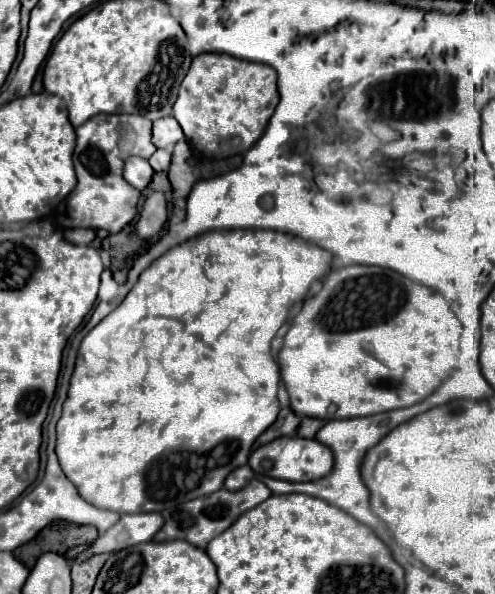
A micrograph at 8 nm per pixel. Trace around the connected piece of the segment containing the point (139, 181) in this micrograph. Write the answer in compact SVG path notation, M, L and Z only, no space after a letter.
M131 156L127 162L125 162L125 172L123 172L125 180L135 186L137 190L143 190L149 182L151 182L151 176L153 176L153 168L149 166L149 160L145 158L139 158L139 156Z

